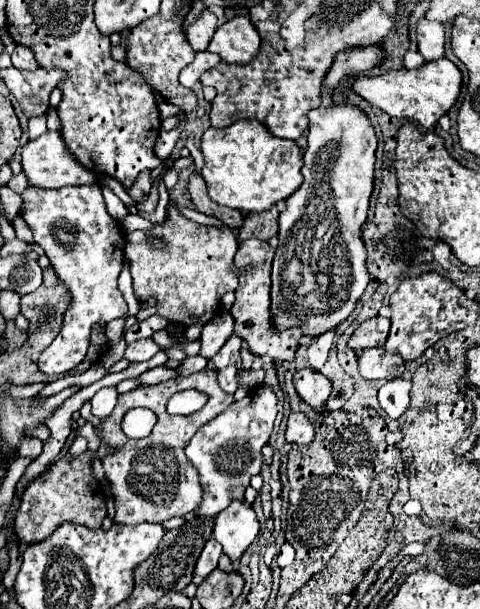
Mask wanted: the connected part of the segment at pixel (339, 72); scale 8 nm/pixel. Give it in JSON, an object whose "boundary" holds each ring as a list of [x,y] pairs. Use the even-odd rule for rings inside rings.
{"boundary":[[[376,44],[338,52],[338,56],[334,56],[332,68],[328,70],[326,84],[330,90],[334,90],[344,76],[370,72],[372,68],[380,66],[382,60],[384,60],[384,50],[382,50],[382,46],[376,46]]]}

